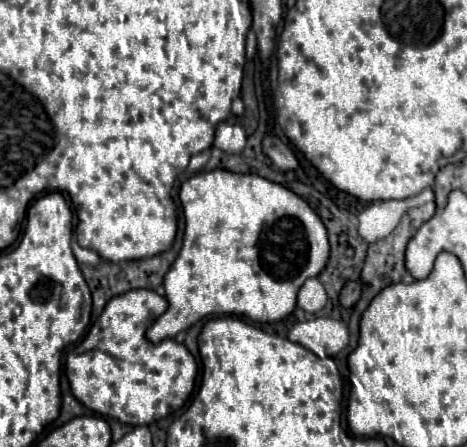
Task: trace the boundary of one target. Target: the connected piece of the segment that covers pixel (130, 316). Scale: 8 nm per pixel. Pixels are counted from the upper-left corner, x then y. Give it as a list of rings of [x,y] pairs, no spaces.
[[[138,288],[114,296],[100,318],[92,324],[80,344],[66,356],[66,376],[74,396],[90,410],[116,418],[124,424],[150,424],[184,406],[194,390],[196,360],[188,348],[176,340],[152,344],[146,338],[148,326],[166,310],[166,296]]]

